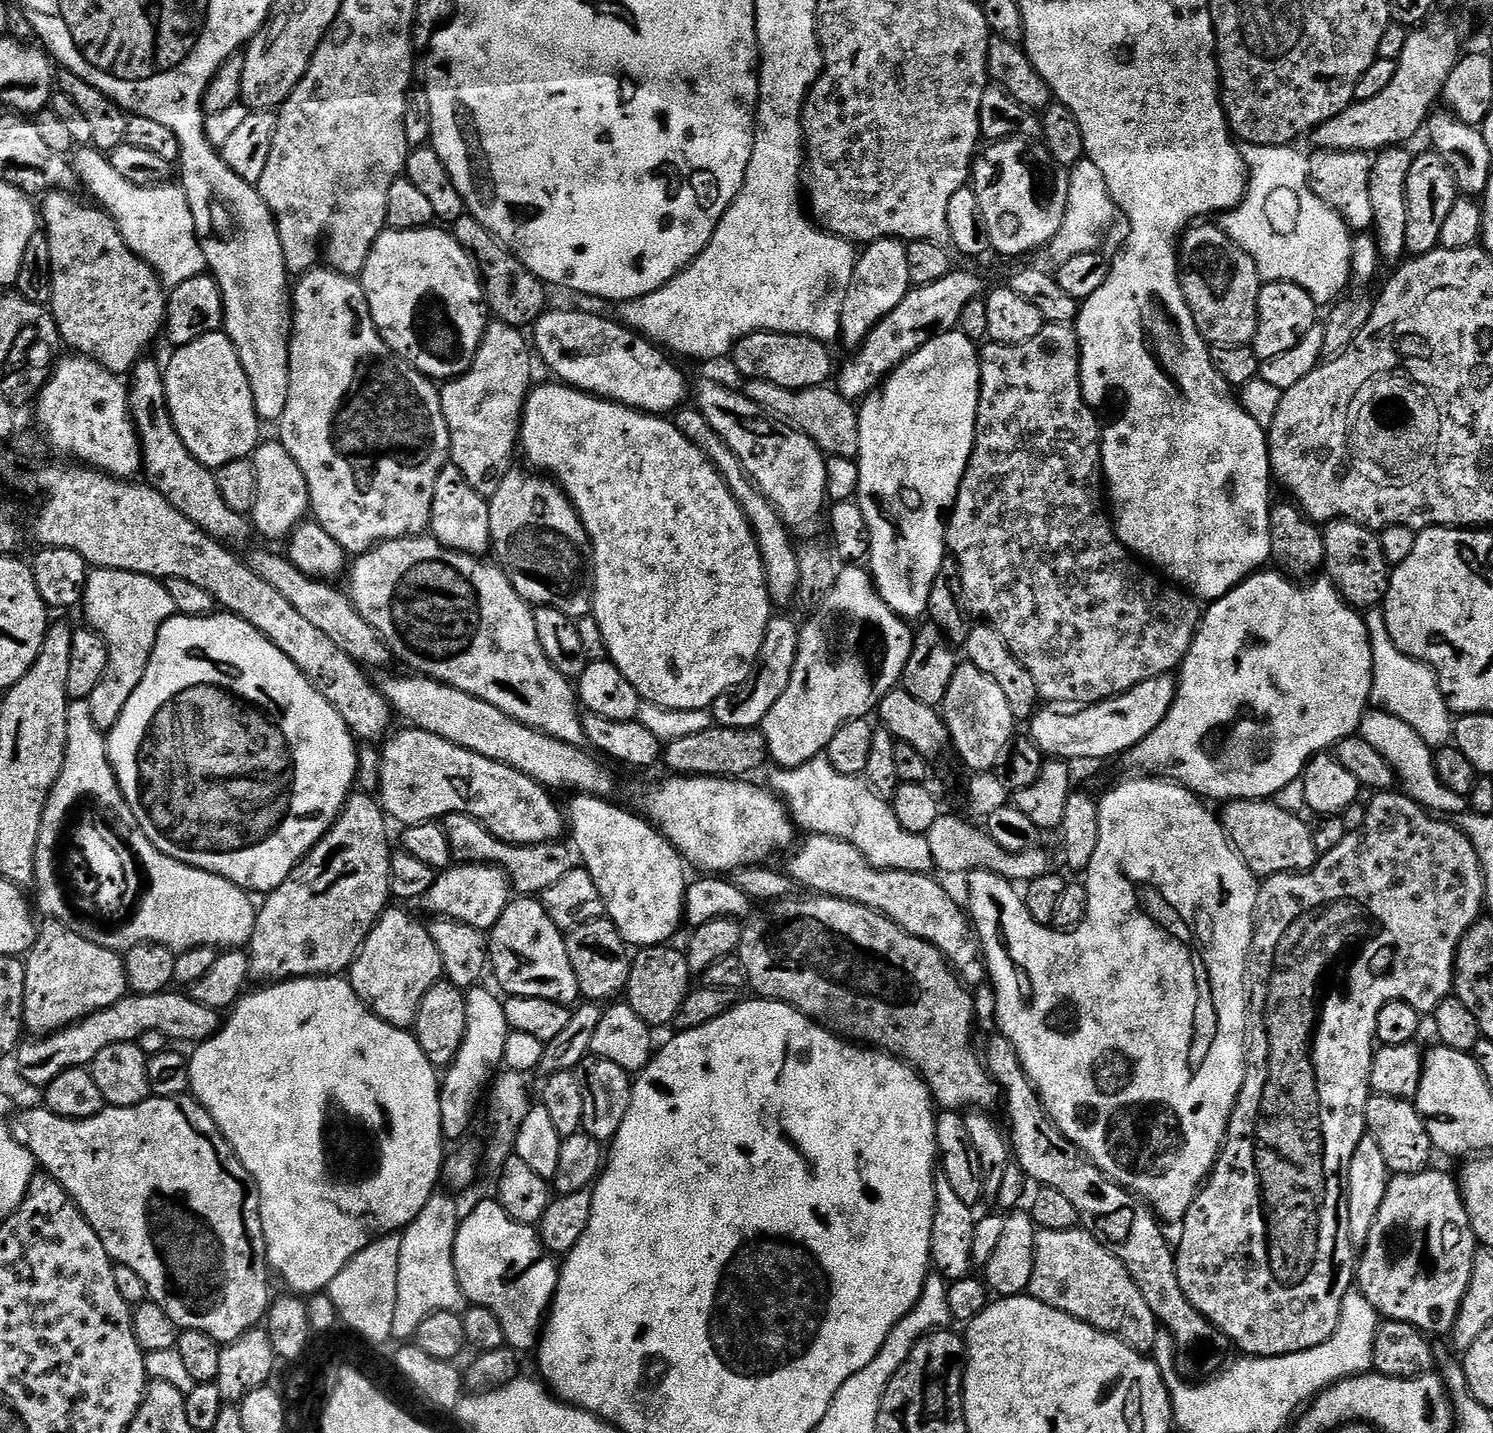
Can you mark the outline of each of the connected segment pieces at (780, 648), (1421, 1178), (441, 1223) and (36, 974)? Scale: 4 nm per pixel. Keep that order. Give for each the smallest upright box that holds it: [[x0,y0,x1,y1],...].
[[712,615,799,729],[1354,1170,1477,1337],[391,1194,466,1342],[24,919,129,1037]]

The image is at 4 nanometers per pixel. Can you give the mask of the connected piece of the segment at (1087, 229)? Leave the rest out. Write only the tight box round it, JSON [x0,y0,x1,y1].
[1046,159,1118,266]

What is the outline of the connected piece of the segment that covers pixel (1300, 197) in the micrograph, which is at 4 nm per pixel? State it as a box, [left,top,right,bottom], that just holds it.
[1218,144,1353,305]

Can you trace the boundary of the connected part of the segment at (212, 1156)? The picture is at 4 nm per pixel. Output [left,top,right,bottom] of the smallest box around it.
[11,1094,270,1344]

